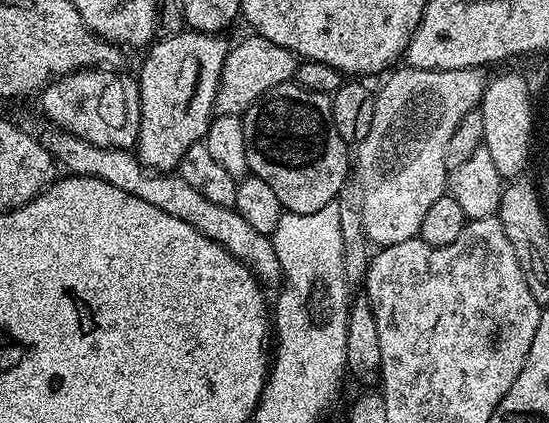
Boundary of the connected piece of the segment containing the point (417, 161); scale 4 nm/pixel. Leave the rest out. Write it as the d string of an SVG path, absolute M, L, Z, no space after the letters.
M401 67L393 72L390 72L384 78L386 81L382 83L381 90L379 88L376 90L375 116L371 118L371 131L367 131L367 139L363 139L355 149L355 181L357 177L358 189L356 192L359 194L363 227L367 236L369 236L370 242L377 247L403 243L407 239L418 236L423 227L423 218L426 217L428 209L435 204L435 199L446 196L447 170L445 167L445 156L447 155L447 142L451 140L451 135L455 135L455 127L459 127L459 123L463 123L463 115L467 115L467 111L480 106L481 96L484 95L487 84L486 74L481 74L484 72L477 67L471 69L410 69L408 67Z

